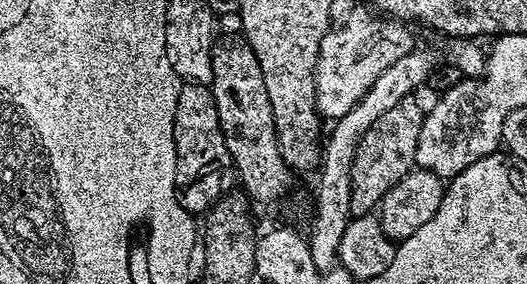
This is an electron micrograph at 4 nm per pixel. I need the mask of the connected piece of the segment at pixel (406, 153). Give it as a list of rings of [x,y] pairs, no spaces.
[[[408,98],[397,102],[393,110],[385,110],[385,114],[381,114],[381,118],[377,118],[373,126],[369,126],[369,131],[365,138],[361,138],[361,146],[357,146],[357,154],[353,158],[352,217],[374,213],[383,203],[384,194],[393,190],[393,186],[397,186],[397,182],[401,182],[401,178],[405,178],[405,174],[416,167],[417,138],[421,138],[424,115],[424,105],[419,105],[415,98]]]

